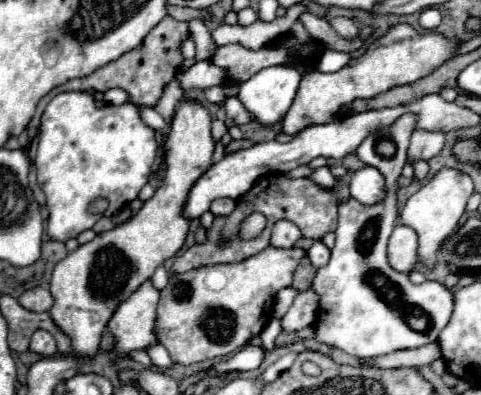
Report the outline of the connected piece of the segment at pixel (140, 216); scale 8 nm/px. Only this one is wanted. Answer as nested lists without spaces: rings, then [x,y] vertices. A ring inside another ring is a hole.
[[[181,102],[165,142],[167,174],[155,196],[147,200],[133,218],[109,232],[97,234],[55,266],[51,278],[53,306],[49,314],[59,330],[71,338],[75,356],[95,358],[115,308],[147,282],[155,268],[181,250],[191,228],[191,220],[183,214],[187,196],[195,180],[211,168],[213,150],[215,140],[211,136],[209,112],[199,102]]]

